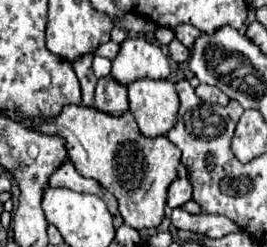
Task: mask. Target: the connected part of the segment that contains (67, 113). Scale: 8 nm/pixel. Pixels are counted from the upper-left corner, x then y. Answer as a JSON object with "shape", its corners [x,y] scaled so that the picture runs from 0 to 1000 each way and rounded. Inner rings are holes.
{"shape":[[[243,429],[206,478],[124,478],[116,526],[146,526],[176,551],[228,551],[243,567],[251,640],[281,688],[318,721],[363,729],[438,802],[446,866],[476,915],[543,931],[603,907],[618,883],[625,769],[663,721],[678,648],[678,607],[663,607],[618,551],[543,559],[491,453],[423,478],[318,429]]]}

